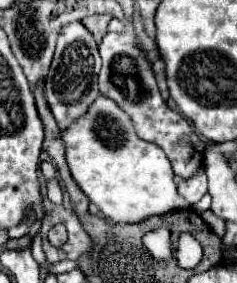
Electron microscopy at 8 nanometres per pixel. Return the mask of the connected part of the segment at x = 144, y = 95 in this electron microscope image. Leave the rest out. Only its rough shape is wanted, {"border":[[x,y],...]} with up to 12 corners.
{"border":[[131,23],[105,35],[99,89],[165,151],[195,175],[205,143],[163,103]]}

